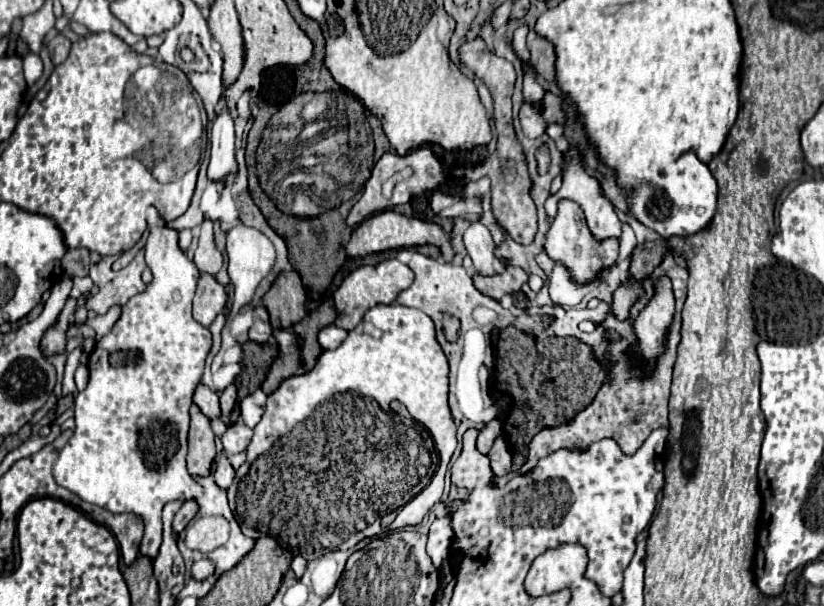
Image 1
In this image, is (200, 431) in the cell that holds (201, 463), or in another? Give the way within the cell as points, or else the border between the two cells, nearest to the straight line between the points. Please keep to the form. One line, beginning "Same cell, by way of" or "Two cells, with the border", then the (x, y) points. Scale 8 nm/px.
Same cell, by way of (197, 444)

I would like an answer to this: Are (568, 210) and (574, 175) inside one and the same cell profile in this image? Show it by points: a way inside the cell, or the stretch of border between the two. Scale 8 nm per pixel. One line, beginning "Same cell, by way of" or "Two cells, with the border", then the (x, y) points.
Two cells, with the border (552, 218), (555, 218), (555, 215), (558, 213), (558, 202), (562, 198), (569, 198), (576, 201), (583, 208), (586, 224), (596, 240), (618, 239)

